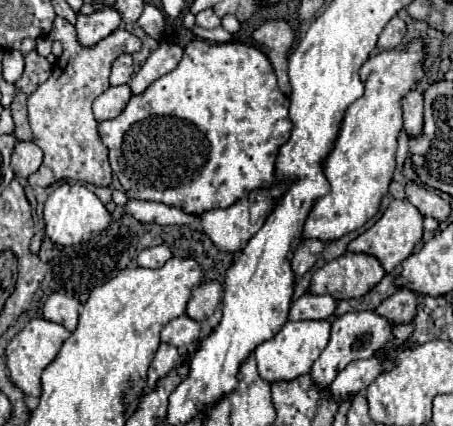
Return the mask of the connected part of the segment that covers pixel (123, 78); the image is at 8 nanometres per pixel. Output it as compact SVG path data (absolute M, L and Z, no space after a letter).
M124 54L120 58L114 60L112 66L112 74L110 74L110 84L112 86L120 86L120 84L128 84L132 80L132 56Z

